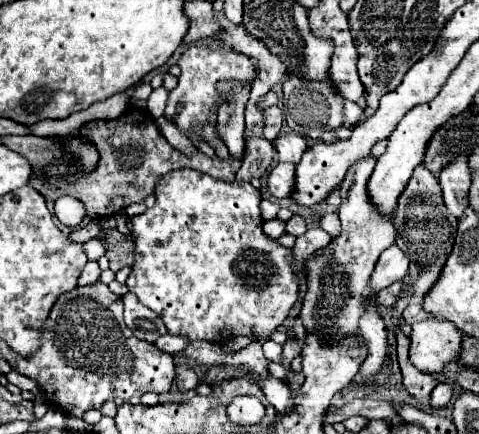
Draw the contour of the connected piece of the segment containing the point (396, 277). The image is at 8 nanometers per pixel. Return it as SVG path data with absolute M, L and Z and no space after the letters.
M396 245L388 247L380 255L380 259L376 263L376 269L374 269L374 273L368 281L372 297L376 297L378 291L392 285L394 281L400 281L406 275L406 271L408 271L408 257Z

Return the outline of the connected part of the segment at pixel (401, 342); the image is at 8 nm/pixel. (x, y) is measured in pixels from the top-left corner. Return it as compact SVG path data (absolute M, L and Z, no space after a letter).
M396 329L396 351L398 351L398 365L404 377L404 387L412 397L416 397L422 405L430 405L430 393L432 385L436 385L436 379L432 375L420 373L408 359L408 347L410 347L410 337L406 337L400 329Z

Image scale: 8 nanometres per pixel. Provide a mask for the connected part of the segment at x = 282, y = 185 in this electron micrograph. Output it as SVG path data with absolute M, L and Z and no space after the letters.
M278 163L276 167L272 167L268 173L266 187L268 187L268 193L276 199L290 197L292 189L294 189L294 165Z

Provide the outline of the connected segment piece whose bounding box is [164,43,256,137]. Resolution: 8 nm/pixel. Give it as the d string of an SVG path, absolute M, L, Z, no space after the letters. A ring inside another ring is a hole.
M196 43L192 45L178 61L178 67L182 69L182 75L178 79L178 87L170 91L168 105L164 115L172 119L178 129L184 133L194 129L202 137L202 127L208 119L208 113L212 107L218 107L218 91L216 91L216 81L220 79L238 79L238 81L254 81L256 69L248 57L242 57L240 53L232 49L224 49L216 43ZM178 105L184 105L182 111L178 111Z

